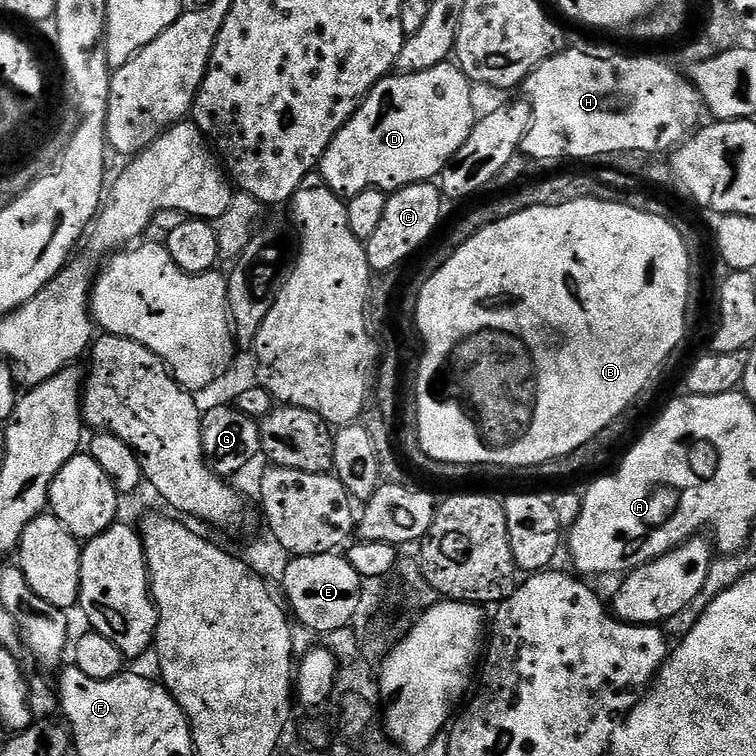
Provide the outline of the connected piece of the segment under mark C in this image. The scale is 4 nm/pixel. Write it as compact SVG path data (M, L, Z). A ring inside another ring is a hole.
M432 182L411 184L391 193L384 201L384 213L382 222L378 222L378 230L374 230L374 234L370 234L366 241L369 269L376 274L399 269L399 264L407 256L414 255L439 226L440 204L442 197L439 187Z

